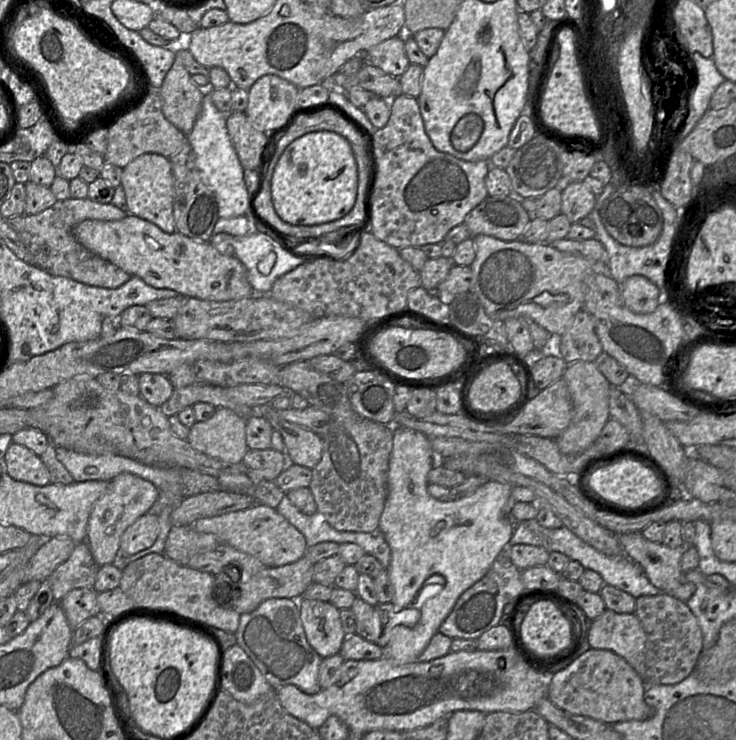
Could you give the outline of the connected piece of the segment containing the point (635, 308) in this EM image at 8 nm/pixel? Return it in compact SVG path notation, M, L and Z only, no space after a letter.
M633 275L618 283L625 306L636 314L649 314L659 305L659 288L641 275Z

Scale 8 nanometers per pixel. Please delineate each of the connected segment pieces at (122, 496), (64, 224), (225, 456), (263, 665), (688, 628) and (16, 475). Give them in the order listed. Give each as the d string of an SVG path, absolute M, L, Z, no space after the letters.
M122 472L109 481L106 492L93 505L87 525L86 542L99 567L112 564L119 557L122 534L151 510L158 497L159 490L153 483L128 472Z
M89 198L57 200L40 213L24 215L24 228L19 238L34 257L34 265L46 272L103 288L116 289L131 276L113 263L92 253L81 245L73 234L74 227L83 220L120 220L127 212L111 203L103 204Z
M217 408L207 421L196 422L188 434L187 441L195 450L236 464L242 462L247 453L246 419L227 408Z
M298 599L264 600L255 610L240 614L239 626L234 634L236 644L247 653L274 689L292 684L309 695L314 695L322 689L319 683L322 658L307 641Z
M667 593L640 596L636 599L634 613L646 634L646 686L677 684L688 677L701 655L703 635L686 602Z
M11 443L4 456L4 472L17 481L36 486L51 483L51 476L40 456L29 448Z

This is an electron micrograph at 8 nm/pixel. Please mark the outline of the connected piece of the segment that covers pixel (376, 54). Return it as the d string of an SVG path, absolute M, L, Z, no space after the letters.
M400 36L387 39L369 49L365 53L365 63L370 63L398 79L410 65Z

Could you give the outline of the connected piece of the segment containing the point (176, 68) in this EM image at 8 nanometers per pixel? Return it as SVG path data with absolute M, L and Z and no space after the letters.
M175 57L160 88L164 117L186 136L200 113L204 95L190 77L180 58Z

